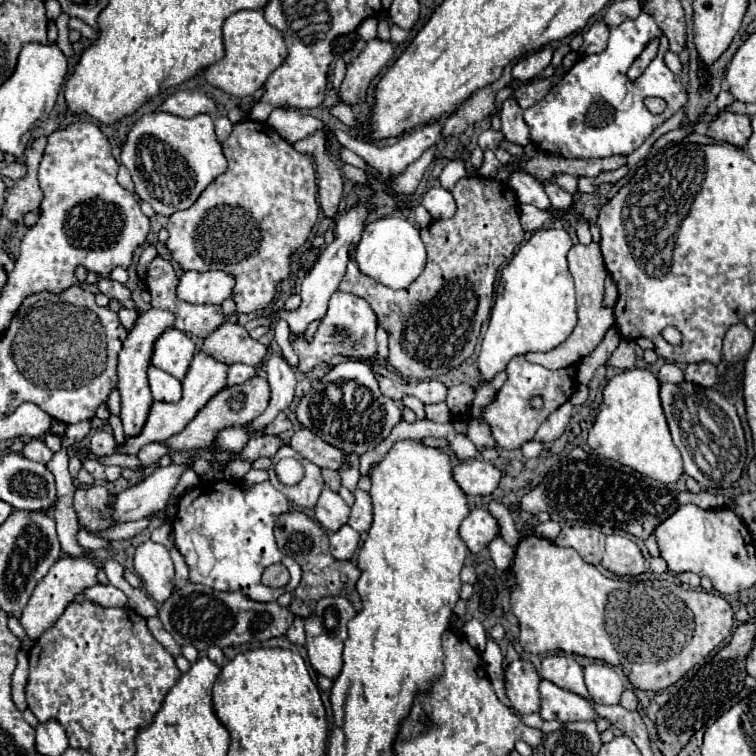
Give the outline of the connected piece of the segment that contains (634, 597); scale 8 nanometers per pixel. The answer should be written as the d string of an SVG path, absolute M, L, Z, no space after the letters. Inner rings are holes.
M527 536L517 544L511 570L517 576L517 588L511 592L511 610L519 620L519 644L525 652L545 654L549 650L563 650L603 660L619 666L629 682L645 692L659 692L681 680L732 632L733 610L719 594L685 590L669 580L611 580L593 564L583 562L573 548L561 548L537 536Z

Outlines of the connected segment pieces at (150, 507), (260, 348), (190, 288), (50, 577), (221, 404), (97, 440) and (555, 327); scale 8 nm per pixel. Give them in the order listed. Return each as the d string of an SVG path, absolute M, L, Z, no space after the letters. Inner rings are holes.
M177 464L155 468L153 474L149 474L137 486L131 486L115 494L115 500L111 504L113 522L115 524L131 522L131 520L139 520L149 514L161 512L185 468L187 466L177 466Z
M225 322L221 324L211 336L205 338L201 352L207 352L207 356L215 356L215 360L223 360L223 364L261 364L261 360L267 354L267 348L253 340L247 330L239 324Z
M185 272L179 278L177 296L189 304L221 304L231 296L233 278L225 272Z
M89 556L87 558L59 558L51 566L47 576L35 586L35 592L31 594L27 608L23 608L23 616L19 618L19 622L27 630L27 638L31 638L35 642L47 628L51 628L55 624L55 620L59 620L59 616L63 614L67 604L71 604L73 598L79 592L83 592L83 588L91 588L99 582L97 572L99 572L99 566L97 566L95 558L89 558Z
M253 376L251 380L247 380L245 384L239 384L239 386L223 388L199 410L199 414L185 426L183 432L171 436L165 444L173 450L199 450L199 448L207 450L223 428L243 426L247 422L253 422L259 414L263 414L269 400L271 400L271 388L269 388L269 382L261 376Z
M97 430L93 436L91 436L91 444L89 444L91 452L95 456L111 456L115 454L117 450L117 444L115 444L115 438L111 432L107 430Z
M537 230L503 268L491 322L479 352L479 372L485 382L503 372L513 356L551 352L575 330L577 302L567 266L567 252L571 246L573 242L565 230Z

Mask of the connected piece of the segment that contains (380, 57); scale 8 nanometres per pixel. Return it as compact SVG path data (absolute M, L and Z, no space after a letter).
M373 38L365 44L363 52L347 66L345 80L341 84L341 98L345 104L363 102L371 80L391 62L395 46L389 40Z

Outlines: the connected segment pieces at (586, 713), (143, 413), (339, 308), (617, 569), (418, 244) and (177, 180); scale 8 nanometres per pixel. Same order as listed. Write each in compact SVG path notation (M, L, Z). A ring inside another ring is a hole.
M541 680L541 718L543 720L557 720L557 722L577 722L577 720L599 720L593 704L569 690L555 686L549 680Z
M151 308L147 312L141 312L141 316L137 318L133 330L129 332L129 336L123 342L123 350L119 352L119 366L117 366L117 374L119 374L119 392L121 392L121 422L123 422L123 430L125 436L139 436L139 432L143 430L143 424L147 422L147 412L151 410L153 404L153 396L147 384L147 366L151 364L151 352L153 352L153 342L159 338L161 332L165 332L169 326L173 326L175 316L171 316L171 312L167 310L157 310Z
M335 292L333 300L329 302L329 310L315 332L315 340L311 344L307 344L305 340L293 342L293 350L299 356L299 370L307 372L313 366L317 366L319 362L329 362L337 354L359 356L361 360L373 360L373 356L377 354L375 332L377 332L377 316L375 316L373 308L355 294Z
M621 534L607 536L607 550L601 566L617 576L637 576L645 572L645 560L639 546Z
M389 216L365 226L363 238L355 248L355 262L365 276L377 280L379 284L389 288L407 288L423 272L427 254L419 230L405 218Z
M169 112L145 114L127 136L121 164L131 172L139 198L149 202L161 216L193 206L199 194L227 170L227 158L215 136L213 118L207 114L195 118L181 118Z

